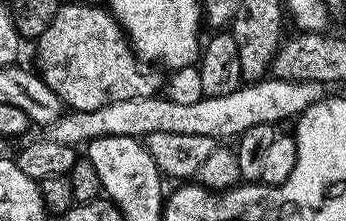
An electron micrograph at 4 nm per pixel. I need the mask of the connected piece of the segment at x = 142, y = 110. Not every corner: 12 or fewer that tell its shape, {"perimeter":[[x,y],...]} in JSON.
{"perimeter":[[270,75],[228,95],[176,103],[164,95],[66,111],[45,140],[241,137],[297,118],[320,81]]}

